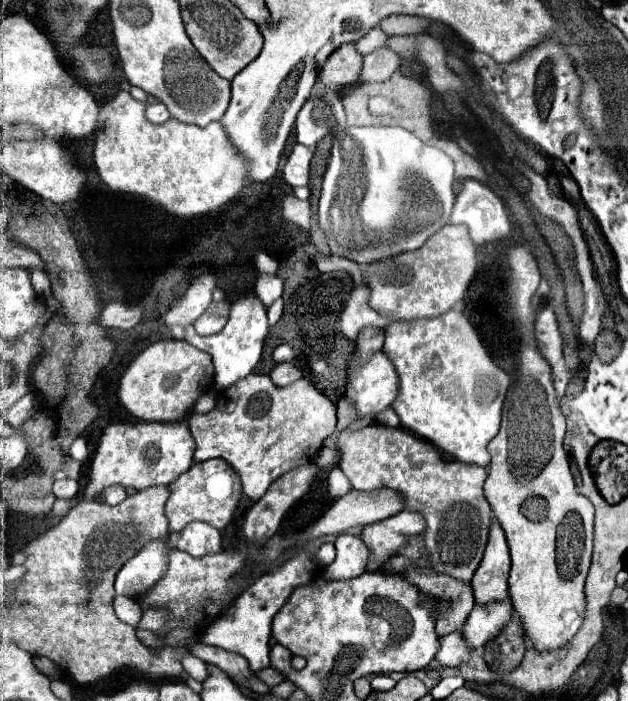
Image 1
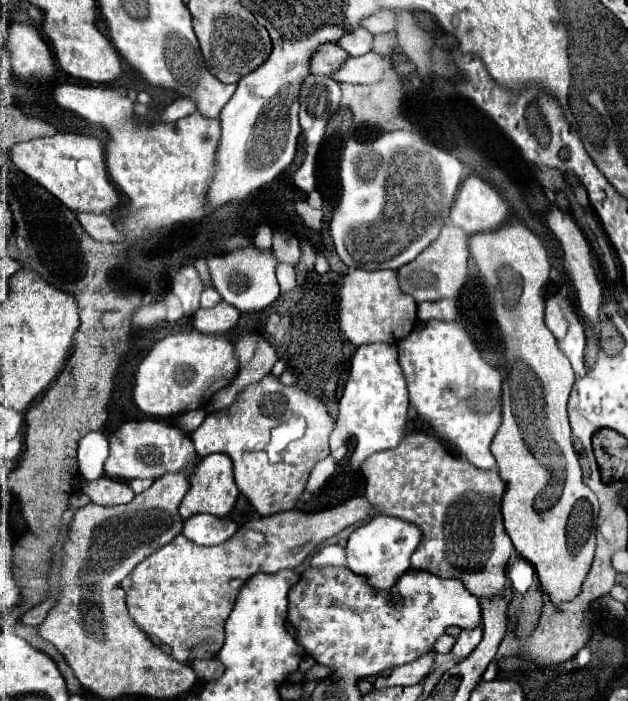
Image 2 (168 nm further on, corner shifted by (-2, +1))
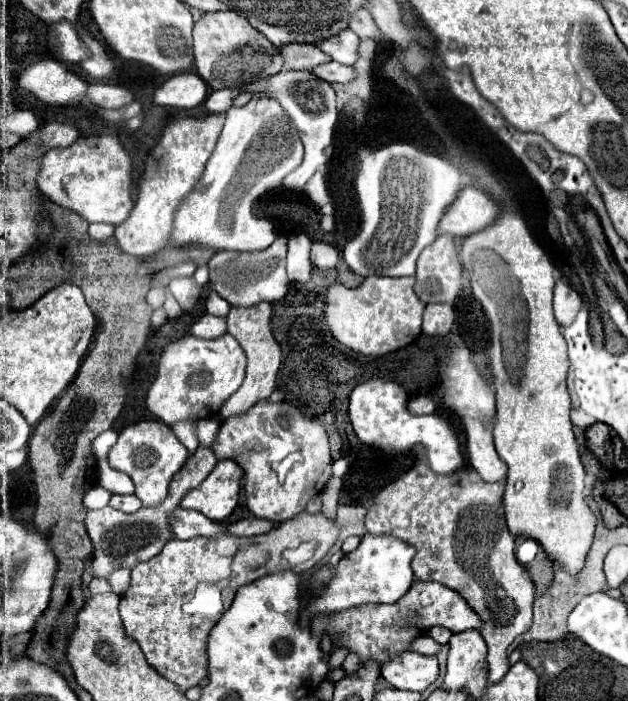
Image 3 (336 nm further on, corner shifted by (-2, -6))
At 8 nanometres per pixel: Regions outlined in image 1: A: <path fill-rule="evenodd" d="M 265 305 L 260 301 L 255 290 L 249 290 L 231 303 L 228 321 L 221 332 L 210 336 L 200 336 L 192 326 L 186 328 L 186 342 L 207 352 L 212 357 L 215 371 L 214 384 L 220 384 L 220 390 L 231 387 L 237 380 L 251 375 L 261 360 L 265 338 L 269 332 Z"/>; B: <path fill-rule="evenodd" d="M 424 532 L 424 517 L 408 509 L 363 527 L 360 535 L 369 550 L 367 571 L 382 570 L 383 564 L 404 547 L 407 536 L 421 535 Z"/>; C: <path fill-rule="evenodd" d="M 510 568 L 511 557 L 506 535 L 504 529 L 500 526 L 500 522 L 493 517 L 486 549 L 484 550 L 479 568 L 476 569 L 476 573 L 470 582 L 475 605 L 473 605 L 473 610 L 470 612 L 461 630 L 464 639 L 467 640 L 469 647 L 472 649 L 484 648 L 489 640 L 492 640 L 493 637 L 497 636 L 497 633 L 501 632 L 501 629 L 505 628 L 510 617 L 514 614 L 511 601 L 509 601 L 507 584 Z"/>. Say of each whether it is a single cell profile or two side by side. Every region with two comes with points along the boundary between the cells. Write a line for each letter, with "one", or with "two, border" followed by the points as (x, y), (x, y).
A: one
B: one
C: two, border (508, 599), (496, 599), (482, 605), (479, 603), (475, 604)

